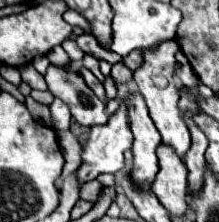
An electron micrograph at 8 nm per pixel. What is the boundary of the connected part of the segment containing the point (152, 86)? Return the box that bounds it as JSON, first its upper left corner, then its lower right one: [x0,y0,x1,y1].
[134,39,192,157]

